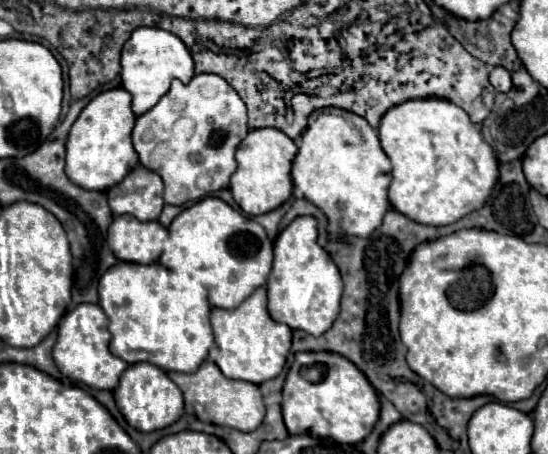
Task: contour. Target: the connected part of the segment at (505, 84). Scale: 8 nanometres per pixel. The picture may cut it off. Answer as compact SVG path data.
M501 66L493 68L489 80L491 80L491 84L493 84L493 88L495 88L497 92L507 92L507 90L511 90L511 86L513 86L511 74L509 74L505 68L501 68Z

